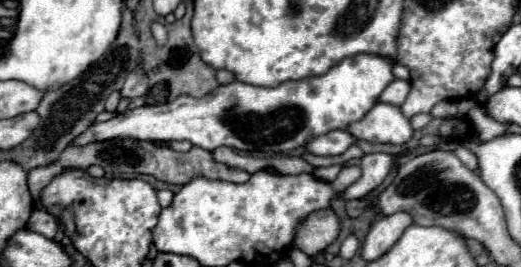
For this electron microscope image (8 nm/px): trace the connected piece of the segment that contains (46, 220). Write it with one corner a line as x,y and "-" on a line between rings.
35,209
35,211
31,213
31,219
29,219
27,227
29,227
31,231
47,237
47,239
53,239
55,233
57,233
57,221
53,219
53,215
49,215
49,213
41,211
41,209

